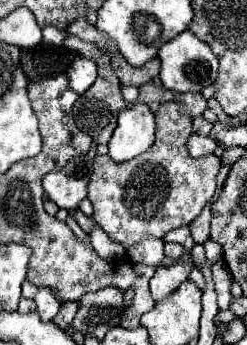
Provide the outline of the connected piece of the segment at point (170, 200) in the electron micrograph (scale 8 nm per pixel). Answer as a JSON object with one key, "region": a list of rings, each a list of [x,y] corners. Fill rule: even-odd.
{"region":[[[165,102],[155,114],[155,144],[131,162],[115,164],[109,156],[95,156],[87,198],[93,204],[93,220],[113,242],[129,248],[141,238],[163,238],[167,232],[189,226],[215,194],[215,176],[221,162],[215,154],[189,158],[185,142],[193,134],[191,118],[179,104]]]}

